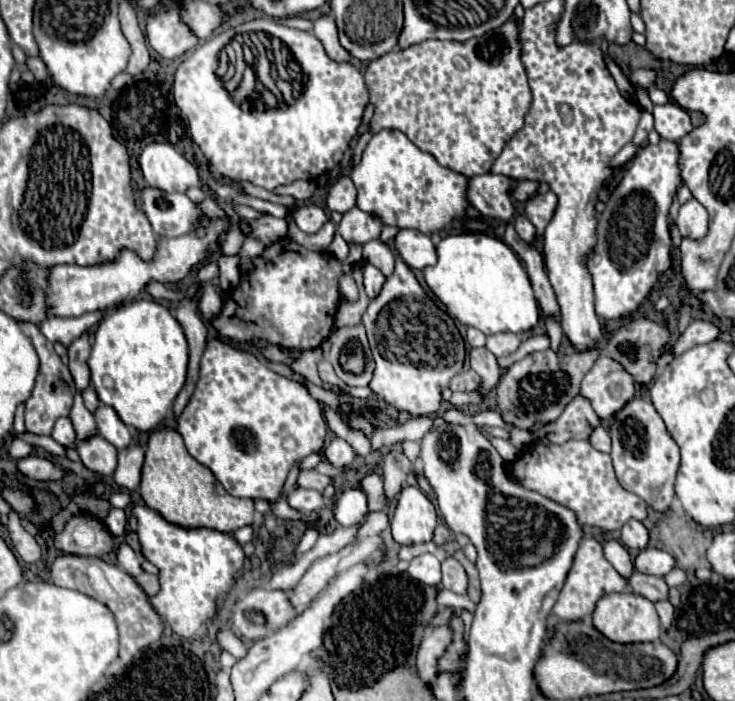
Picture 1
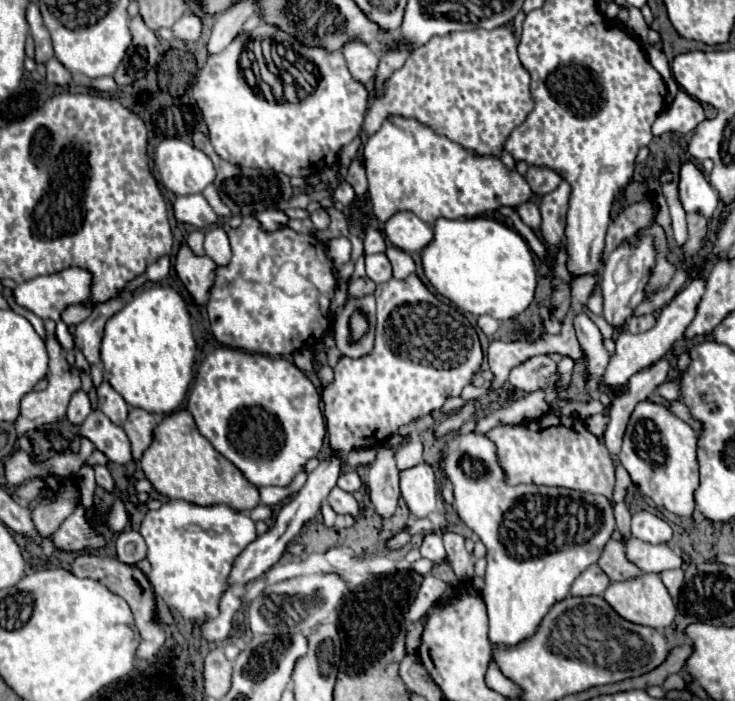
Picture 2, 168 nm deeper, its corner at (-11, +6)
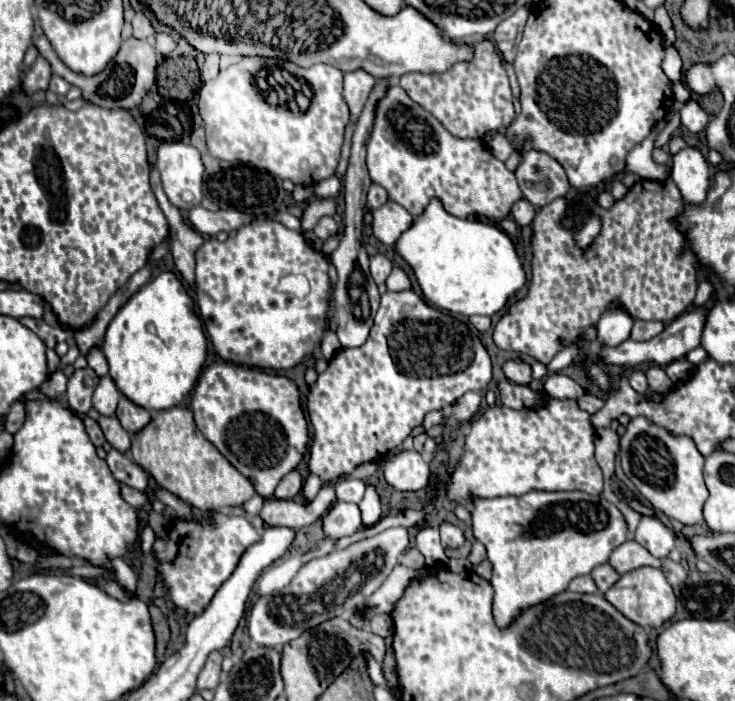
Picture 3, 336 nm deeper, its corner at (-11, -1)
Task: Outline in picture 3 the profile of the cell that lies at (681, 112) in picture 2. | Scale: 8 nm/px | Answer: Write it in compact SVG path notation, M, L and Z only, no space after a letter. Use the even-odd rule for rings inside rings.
M690 99L680 109L680 121L690 133L700 133L708 125L708 115L702 111L702 107L694 99Z

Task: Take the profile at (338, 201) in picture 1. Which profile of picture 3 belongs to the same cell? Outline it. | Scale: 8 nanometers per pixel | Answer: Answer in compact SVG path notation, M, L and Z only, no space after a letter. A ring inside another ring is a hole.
M316 197L310 199L302 215L302 231L312 231L320 217L333 216L334 213L336 213L336 199L316 199Z

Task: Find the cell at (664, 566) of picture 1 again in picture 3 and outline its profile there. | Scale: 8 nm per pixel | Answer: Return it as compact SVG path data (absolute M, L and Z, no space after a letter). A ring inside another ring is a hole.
M626 541L622 543L608 559L608 563L620 573L630 573L640 567L656 567L662 569L662 561L652 557L644 547L640 547L636 541Z

